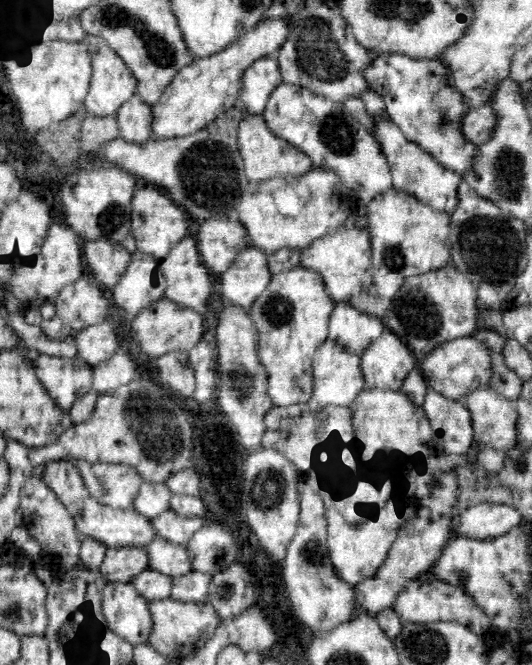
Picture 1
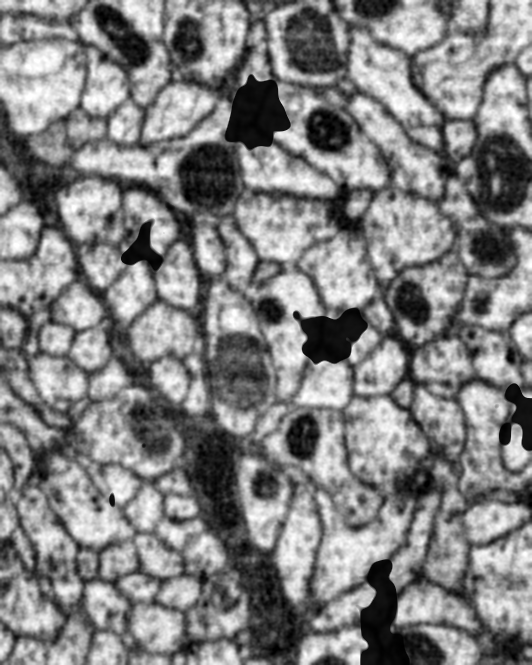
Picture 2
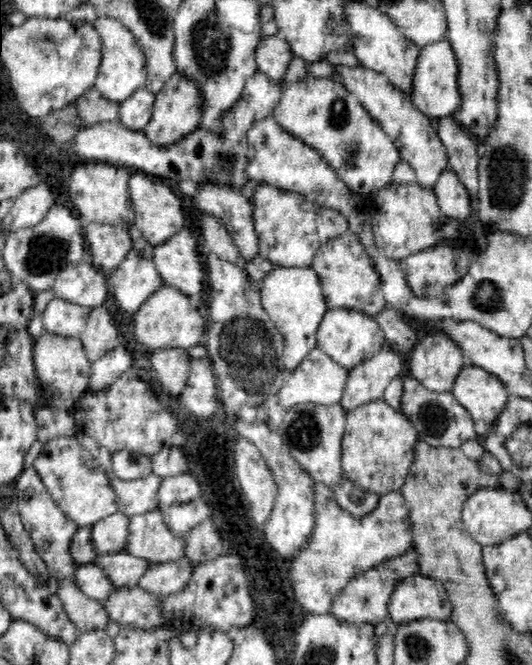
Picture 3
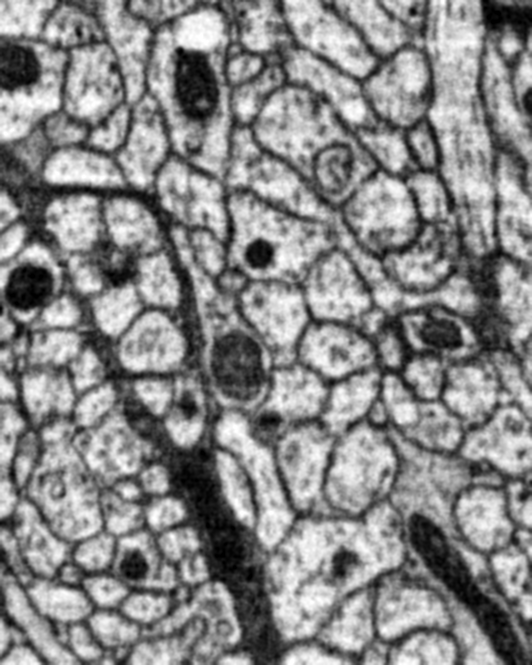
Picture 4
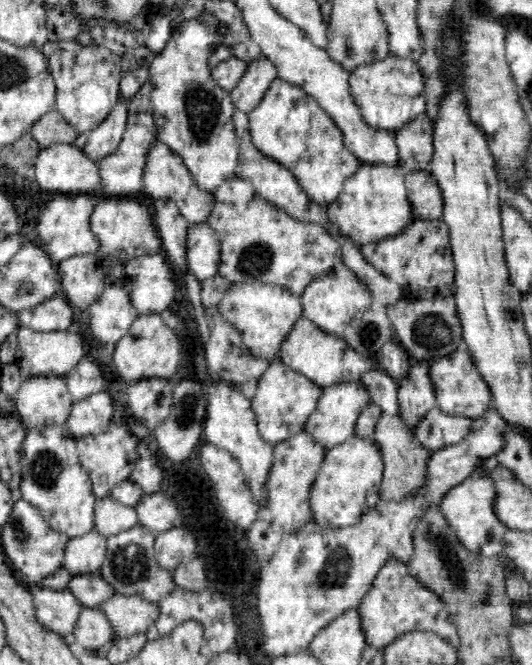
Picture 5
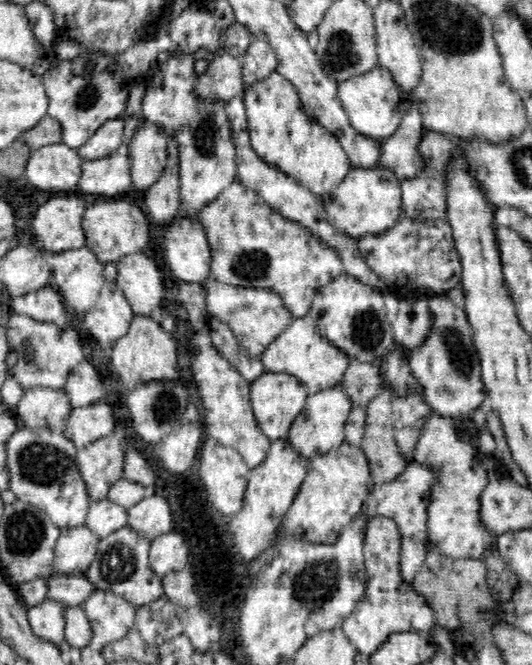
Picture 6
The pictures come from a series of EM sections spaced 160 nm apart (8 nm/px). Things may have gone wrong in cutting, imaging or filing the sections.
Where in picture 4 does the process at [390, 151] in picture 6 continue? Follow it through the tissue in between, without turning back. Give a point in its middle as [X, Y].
[422, 141]

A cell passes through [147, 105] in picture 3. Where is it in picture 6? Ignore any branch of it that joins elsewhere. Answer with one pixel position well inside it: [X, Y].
[106, 142]

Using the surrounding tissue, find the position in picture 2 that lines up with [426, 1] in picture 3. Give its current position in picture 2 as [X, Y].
[402, 7]

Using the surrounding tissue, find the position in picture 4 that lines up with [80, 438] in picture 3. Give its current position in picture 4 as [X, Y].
[74, 460]

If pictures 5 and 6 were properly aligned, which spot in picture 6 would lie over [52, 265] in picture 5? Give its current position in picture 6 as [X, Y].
[53, 254]

